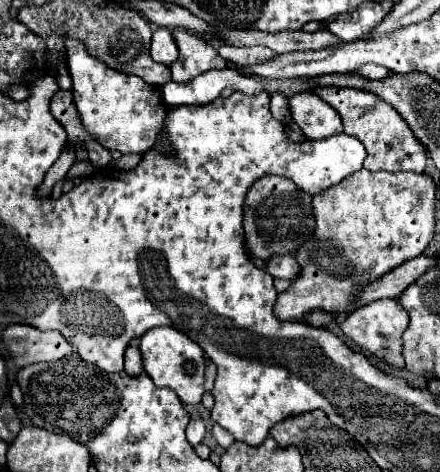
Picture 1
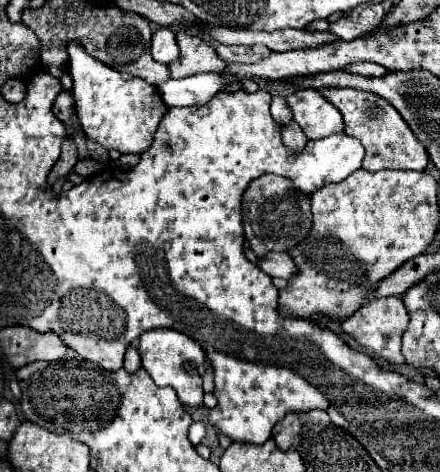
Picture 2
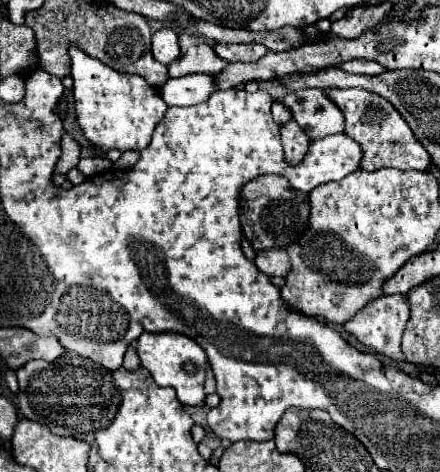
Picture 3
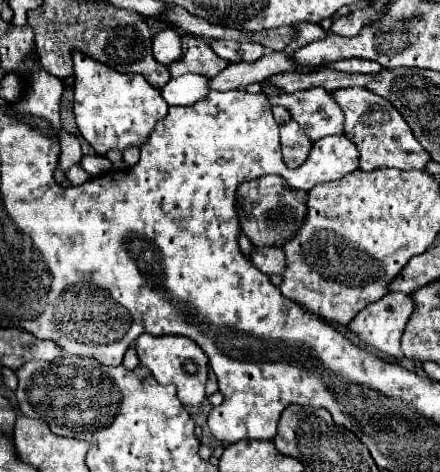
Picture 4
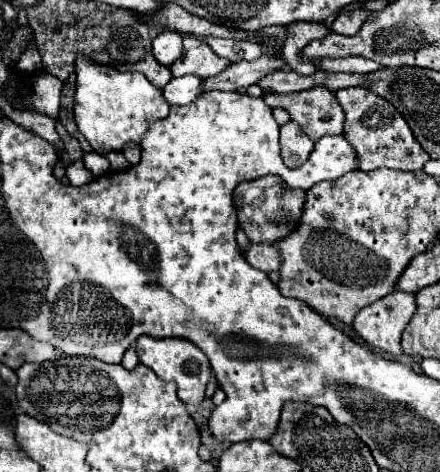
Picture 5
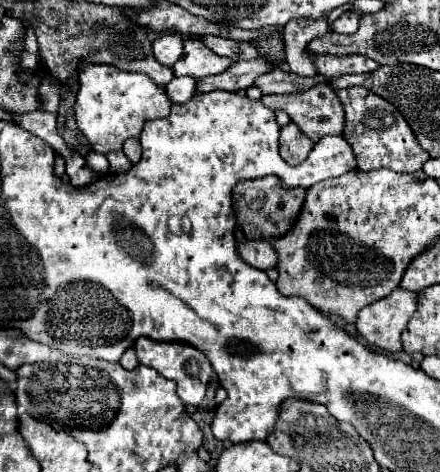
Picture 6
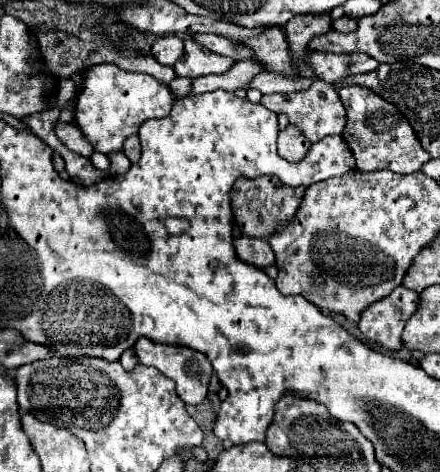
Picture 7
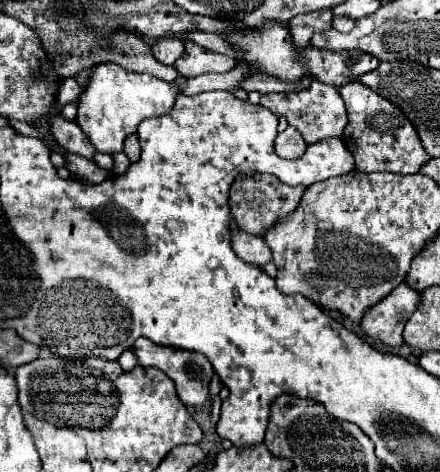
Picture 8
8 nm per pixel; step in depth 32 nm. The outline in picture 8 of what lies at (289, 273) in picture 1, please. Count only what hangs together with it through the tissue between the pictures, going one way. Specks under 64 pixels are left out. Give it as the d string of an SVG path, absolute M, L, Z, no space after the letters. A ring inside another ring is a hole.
M238 232L232 236L232 248L244 262L252 262L256 266L264 266L272 262L272 250L260 236L250 236L244 232Z

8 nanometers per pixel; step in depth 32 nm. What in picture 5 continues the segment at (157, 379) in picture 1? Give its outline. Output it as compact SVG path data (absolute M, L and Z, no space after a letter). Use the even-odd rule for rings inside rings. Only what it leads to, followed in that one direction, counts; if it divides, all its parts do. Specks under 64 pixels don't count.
M144 334L136 340L136 352L140 364L154 370L160 380L174 382L178 386L178 398L184 404L200 404L204 400L204 390L212 370L206 354L200 348L196 348L196 344L184 338L150 338Z

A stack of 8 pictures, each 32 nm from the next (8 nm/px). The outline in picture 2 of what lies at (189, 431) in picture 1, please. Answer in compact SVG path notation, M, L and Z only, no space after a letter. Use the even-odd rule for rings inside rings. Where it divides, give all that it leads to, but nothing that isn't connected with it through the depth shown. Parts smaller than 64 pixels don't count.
M193 422L188 429L188 438L195 446L200 444L206 436L206 426L203 422Z

